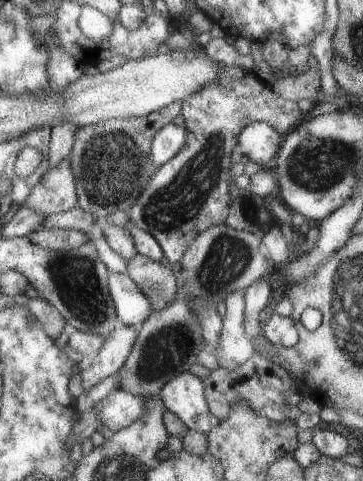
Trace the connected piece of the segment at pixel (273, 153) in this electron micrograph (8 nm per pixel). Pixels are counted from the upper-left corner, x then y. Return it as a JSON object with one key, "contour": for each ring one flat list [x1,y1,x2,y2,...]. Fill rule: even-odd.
{"contour":[[258,121,243,130,238,146,251,161,264,166,276,159,284,140,275,128]]}

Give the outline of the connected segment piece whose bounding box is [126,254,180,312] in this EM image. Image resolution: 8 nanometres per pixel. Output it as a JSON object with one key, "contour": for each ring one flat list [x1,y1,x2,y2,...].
{"contour":[[137,254,128,261,126,274,150,298,153,312,161,311,178,300,179,282,167,262,153,261]]}

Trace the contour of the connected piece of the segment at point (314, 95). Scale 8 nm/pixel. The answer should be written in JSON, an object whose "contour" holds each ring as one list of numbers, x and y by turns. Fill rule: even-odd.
{"contour":[[311,62,309,70,303,74,285,74,276,78,272,84,274,92,283,99,299,102,308,99,312,102,319,101,319,88,321,88,321,70,317,64]]}

